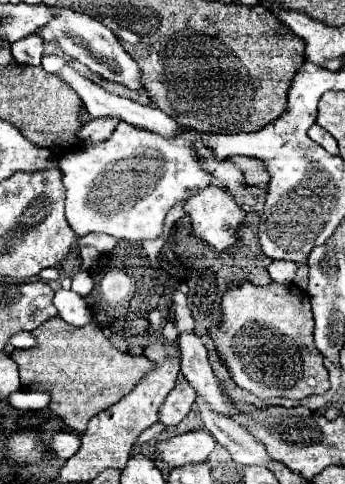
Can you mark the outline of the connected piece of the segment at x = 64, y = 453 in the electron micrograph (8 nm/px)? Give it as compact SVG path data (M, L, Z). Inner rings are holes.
M60 431L54 435L54 439L48 445L52 445L56 457L70 459L80 449L80 435L72 431Z

